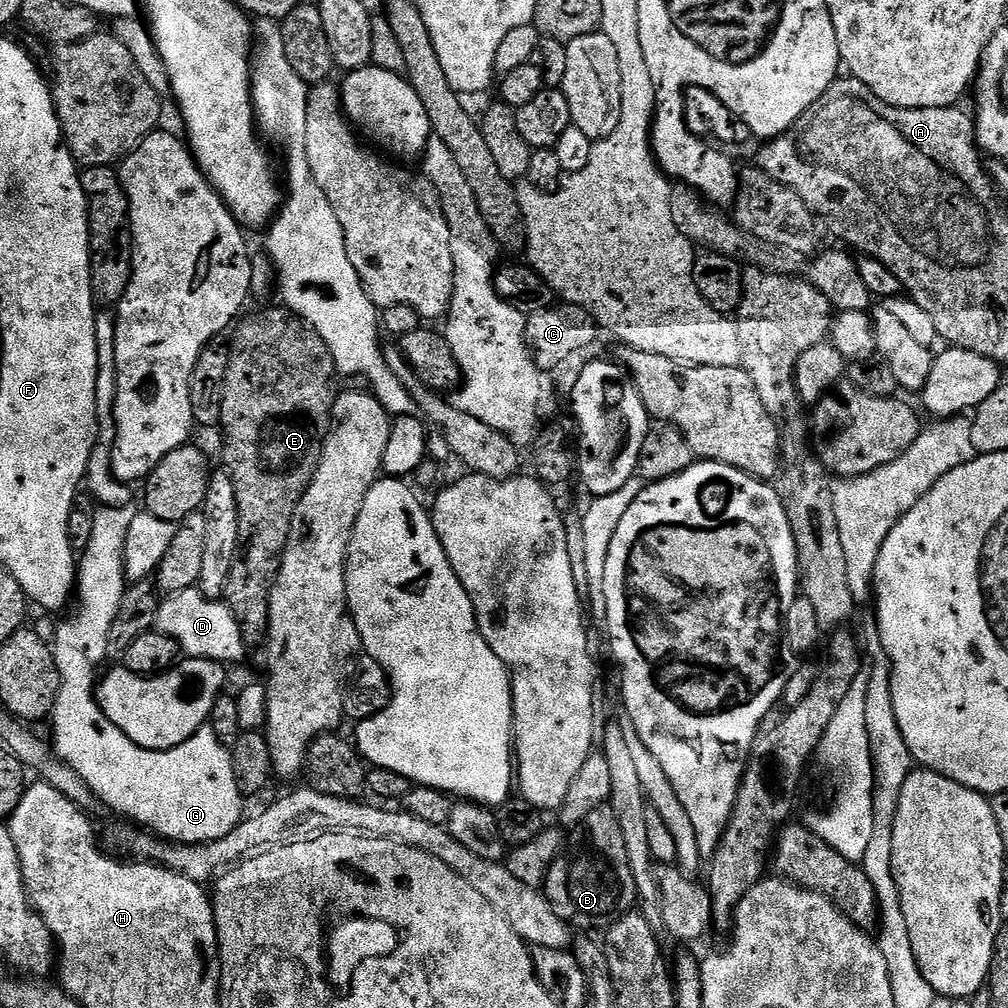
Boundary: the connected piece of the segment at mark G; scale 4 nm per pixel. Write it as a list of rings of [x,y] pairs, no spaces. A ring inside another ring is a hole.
[[[135,503],[121,508],[99,509],[100,513],[92,520],[92,529],[88,532],[88,545],[78,556],[76,570],[76,587],[74,589],[74,608],[76,613],[68,621],[57,623],[56,639],[51,645],[52,656],[56,659],[56,669],[60,675],[60,689],[56,704],[52,708],[51,743],[55,755],[68,764],[82,782],[98,797],[105,809],[117,812],[120,816],[129,816],[133,825],[147,830],[169,842],[207,842],[226,838],[234,826],[238,826],[245,815],[245,801],[238,790],[238,782],[234,782],[234,766],[231,751],[212,732],[203,726],[188,740],[177,748],[164,751],[152,751],[139,748],[126,734],[108,721],[103,710],[97,704],[94,689],[98,676],[92,673],[96,660],[88,656],[88,636],[105,638],[110,633],[119,604],[123,600],[126,589],[124,574],[124,542],[130,524],[134,521],[138,508]]]

